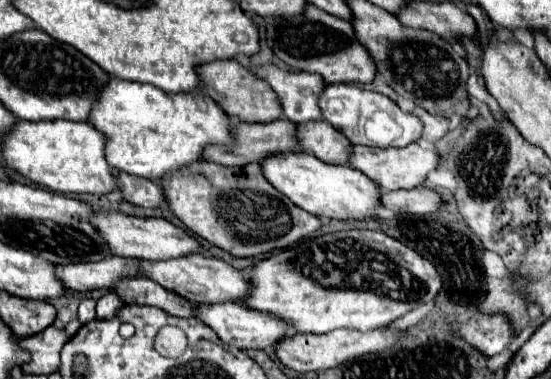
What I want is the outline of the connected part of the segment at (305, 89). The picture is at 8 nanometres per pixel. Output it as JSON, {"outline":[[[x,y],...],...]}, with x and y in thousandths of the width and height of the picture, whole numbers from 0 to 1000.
{"outline":[[[495,169],[470,174],[459,185],[459,195],[488,216],[514,280],[514,301],[528,322],[561,322],[583,311],[575,253],[590,222],[579,195],[521,190],[517,179],[503,179]]]}

